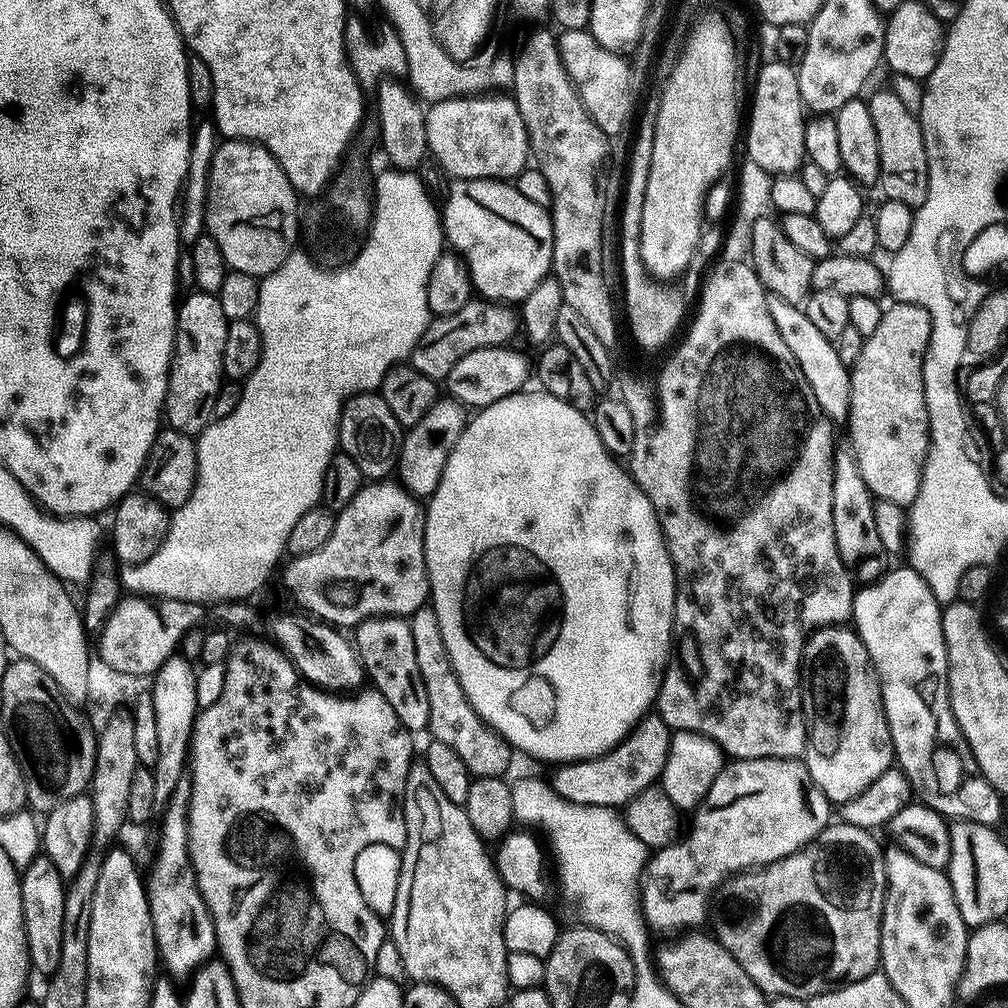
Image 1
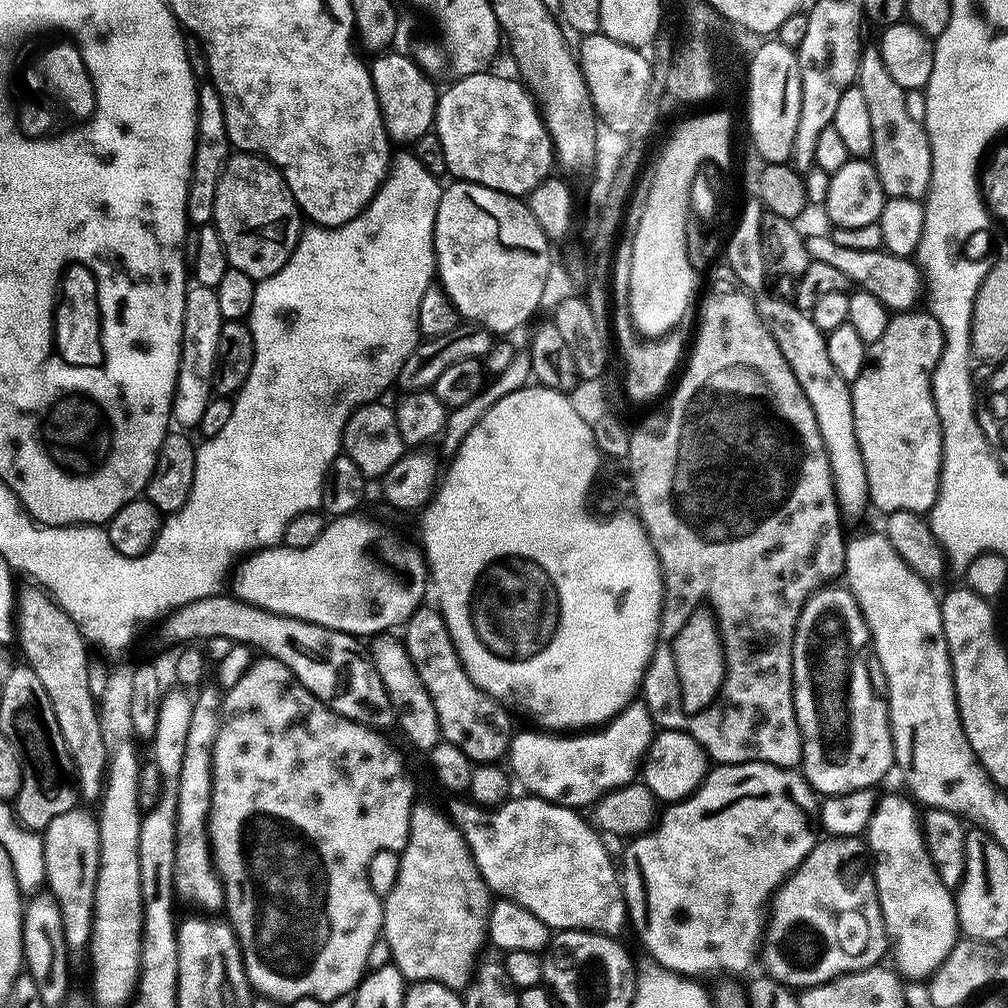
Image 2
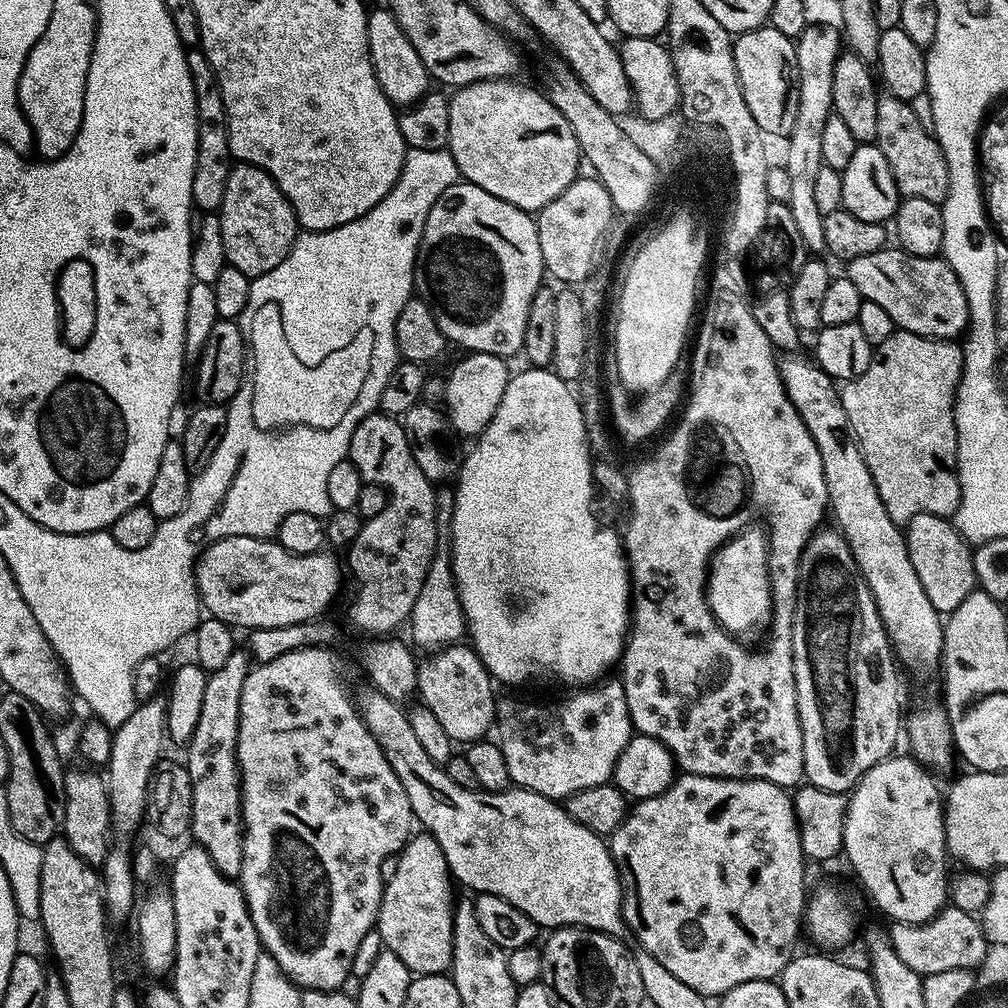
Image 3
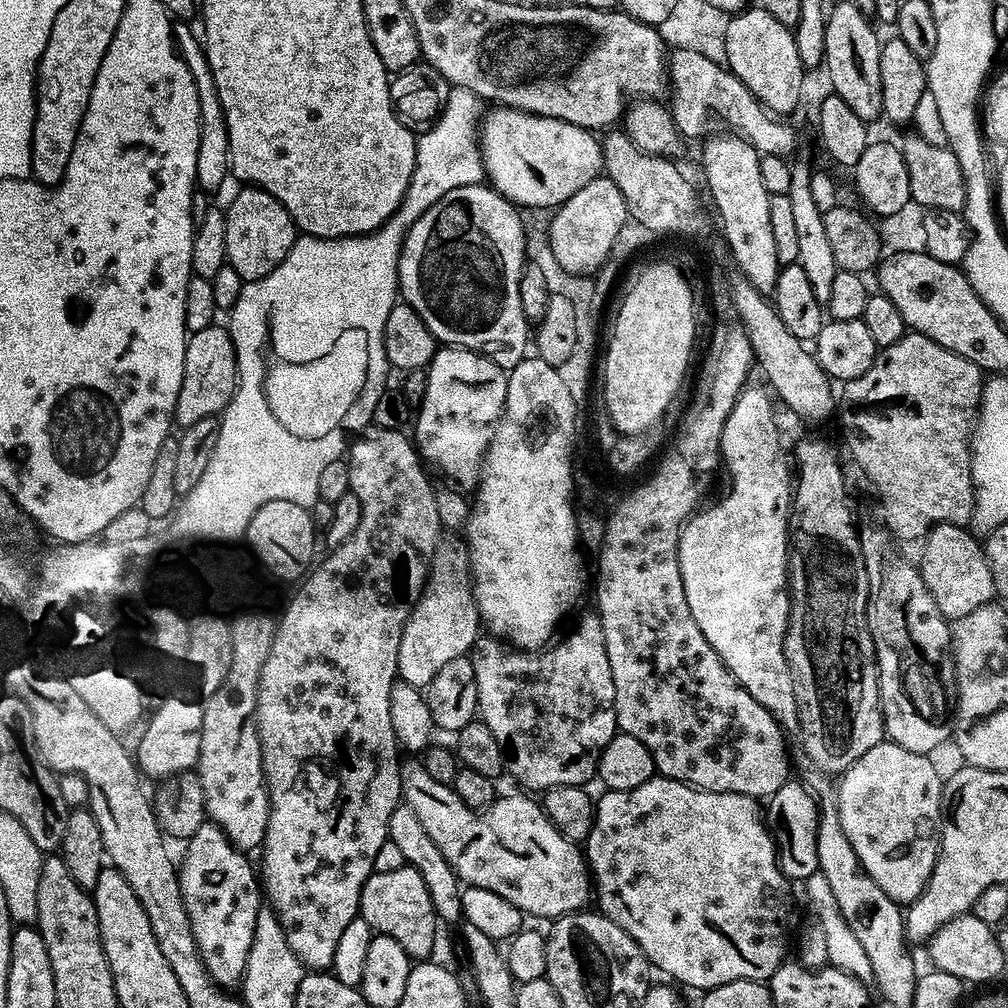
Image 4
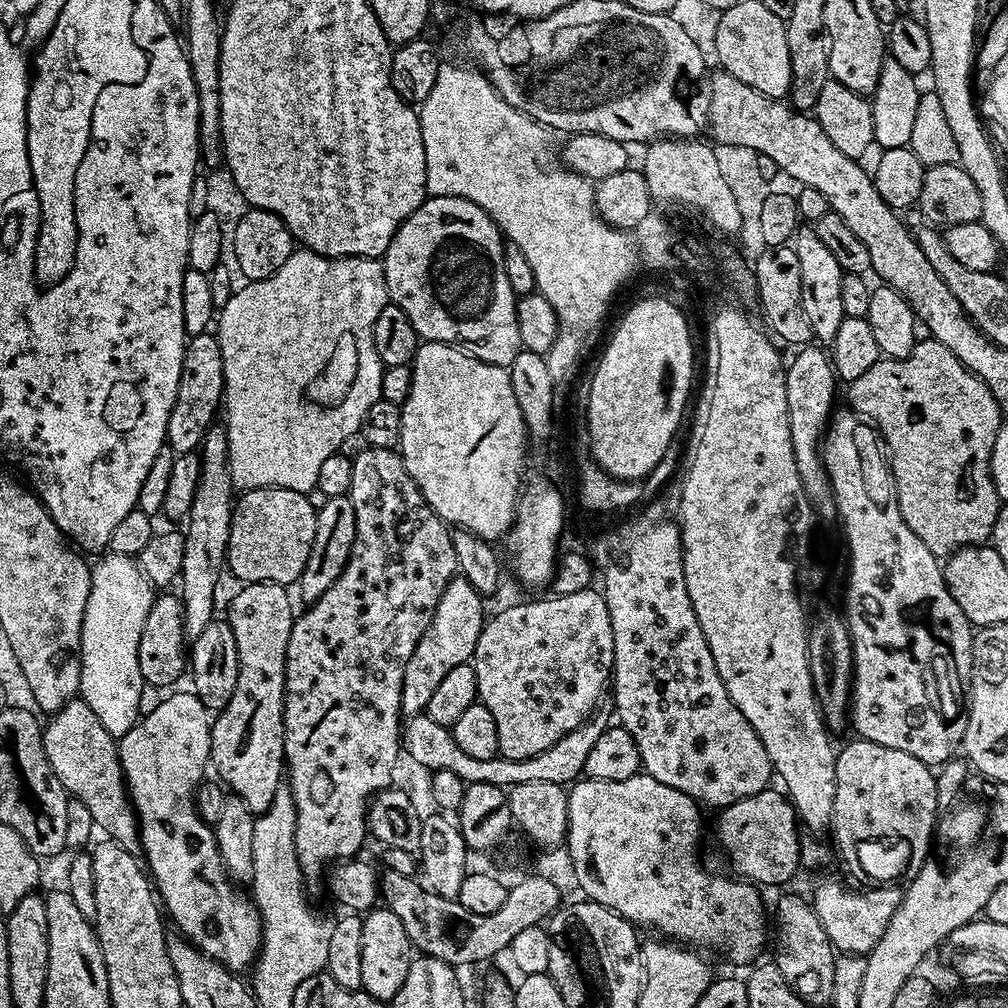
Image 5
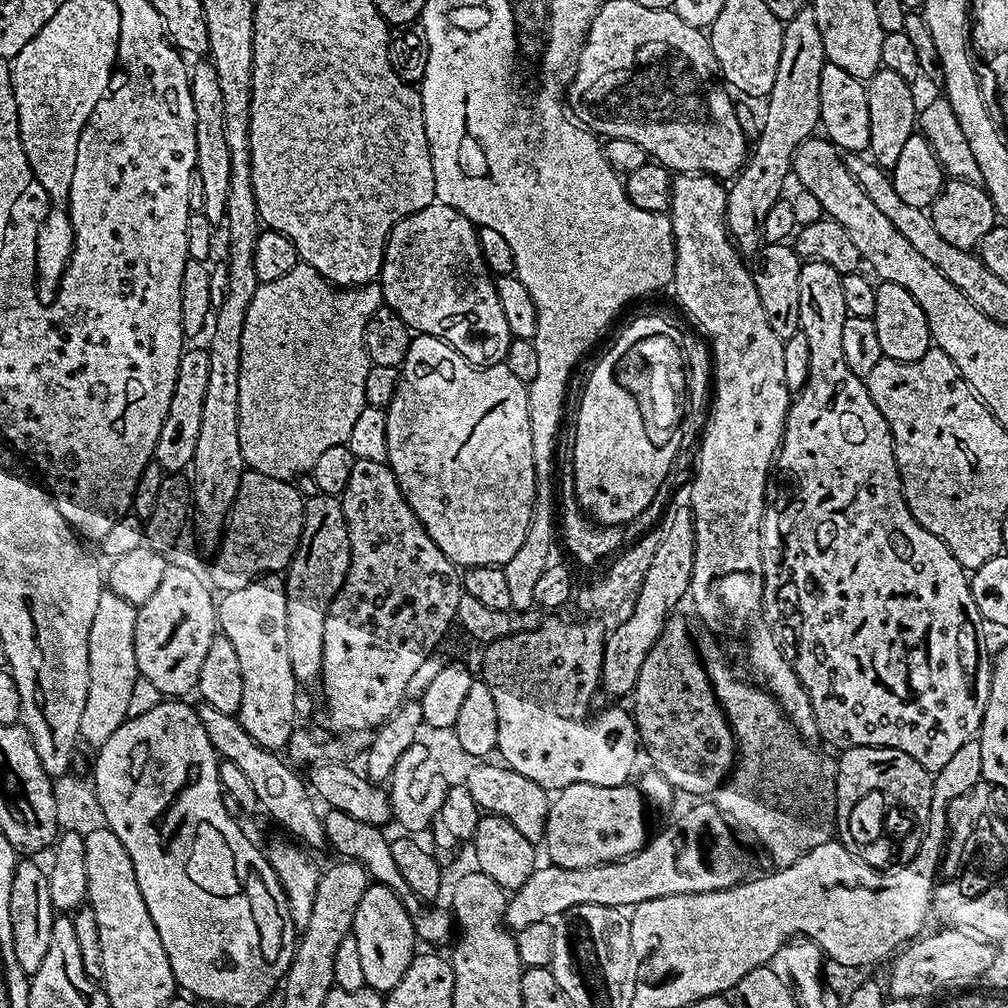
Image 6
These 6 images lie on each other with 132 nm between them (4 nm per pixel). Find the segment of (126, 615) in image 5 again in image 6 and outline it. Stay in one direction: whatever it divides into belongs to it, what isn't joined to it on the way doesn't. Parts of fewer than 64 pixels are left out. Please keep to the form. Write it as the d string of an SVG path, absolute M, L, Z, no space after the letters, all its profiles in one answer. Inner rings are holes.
M105 590L98 598L98 611L94 613L94 623L90 625L90 686L87 690L86 707L82 714L80 725L80 737L93 748L104 745L106 739L114 734L118 726L124 724L129 717L131 691L134 690L134 682L139 676L134 658L134 626L136 625L137 605L126 602L118 593Z

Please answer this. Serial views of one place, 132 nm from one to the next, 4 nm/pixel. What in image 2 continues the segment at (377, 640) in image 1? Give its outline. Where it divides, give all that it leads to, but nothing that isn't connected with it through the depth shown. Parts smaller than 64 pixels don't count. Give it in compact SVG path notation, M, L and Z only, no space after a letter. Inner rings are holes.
M380 634L375 637L370 651L372 665L378 670L378 678L382 678L382 686L386 686L386 694L390 698L392 708L396 711L396 724L404 731L404 736L424 754L431 753L434 746L442 742L438 726L438 710L434 710L434 702L430 702L430 694L426 694L426 686L422 686L422 678L418 678L418 670L414 670L414 662L410 662L410 654L403 643L392 634Z

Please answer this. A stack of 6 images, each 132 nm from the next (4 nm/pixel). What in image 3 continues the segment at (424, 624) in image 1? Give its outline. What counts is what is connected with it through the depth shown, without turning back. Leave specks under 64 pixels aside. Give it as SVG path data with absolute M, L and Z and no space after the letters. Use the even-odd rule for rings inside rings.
M457 642L425 656L428 657L416 665L416 690L419 699L424 699L421 700L423 707L438 718L454 742L461 740L461 745L467 746L473 740L485 739L496 719L498 693L492 689L494 681L476 649Z

